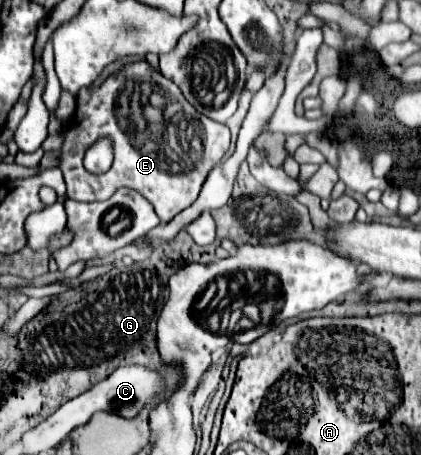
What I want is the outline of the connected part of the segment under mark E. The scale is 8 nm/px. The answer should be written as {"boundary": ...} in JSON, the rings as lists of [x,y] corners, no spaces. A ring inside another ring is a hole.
{"boundary":[[[139,60],[107,76],[101,86],[83,86],[77,92],[77,110],[65,130],[59,168],[65,176],[67,198],[71,200],[105,200],[117,188],[129,186],[139,190],[155,206],[161,222],[171,222],[197,200],[207,174],[229,150],[229,140],[231,136],[225,124],[197,112],[171,80],[153,70],[145,60]],[[161,100],[179,102],[179,112],[167,110]],[[155,102],[159,102],[157,106],[161,106],[163,112],[159,112],[159,108],[157,112],[147,110]],[[155,118],[161,118],[161,122],[155,122]],[[99,136],[113,138],[115,160],[105,174],[91,174],[83,166],[83,154]]]}

